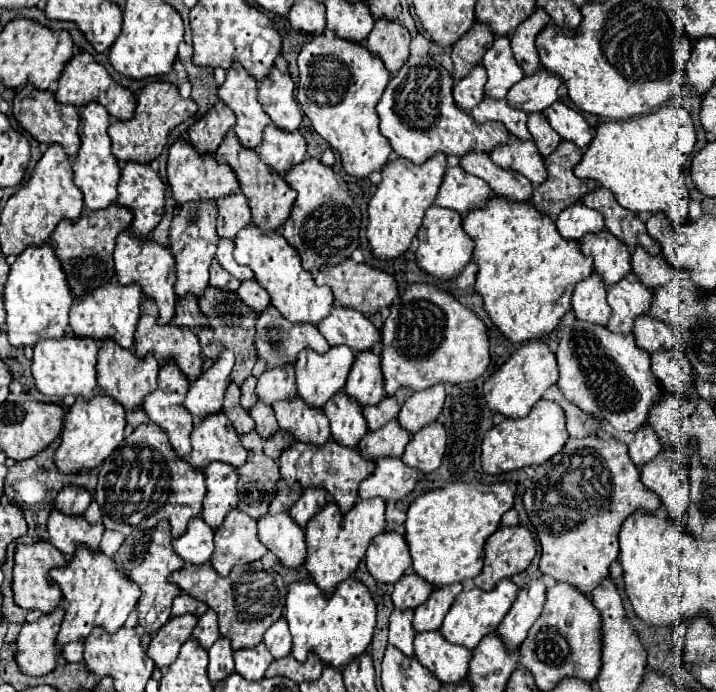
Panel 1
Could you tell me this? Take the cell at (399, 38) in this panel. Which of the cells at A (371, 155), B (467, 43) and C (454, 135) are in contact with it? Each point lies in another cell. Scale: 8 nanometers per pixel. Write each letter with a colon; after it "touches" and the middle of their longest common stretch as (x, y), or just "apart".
A: touches (378, 57)
B: apart
C: touches (402, 64)

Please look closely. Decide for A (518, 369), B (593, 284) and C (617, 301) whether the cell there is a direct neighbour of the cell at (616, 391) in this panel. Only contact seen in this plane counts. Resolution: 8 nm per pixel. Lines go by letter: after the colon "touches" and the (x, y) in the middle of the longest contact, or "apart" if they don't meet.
A: touches (558, 367)
B: touches (590, 321)
C: touches (617, 333)

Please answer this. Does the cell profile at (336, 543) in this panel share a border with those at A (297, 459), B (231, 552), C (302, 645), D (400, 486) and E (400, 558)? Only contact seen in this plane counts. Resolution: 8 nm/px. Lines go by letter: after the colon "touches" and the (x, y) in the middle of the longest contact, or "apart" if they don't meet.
A: touches (339, 506)
B: apart
C: touches (334, 588)
D: touches (375, 497)
E: touches (371, 541)

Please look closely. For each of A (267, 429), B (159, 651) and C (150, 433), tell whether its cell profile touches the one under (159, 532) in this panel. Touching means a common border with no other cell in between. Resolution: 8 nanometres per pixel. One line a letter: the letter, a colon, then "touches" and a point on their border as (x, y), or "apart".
A: apart
B: touches (163, 625)
C: touches (169, 524)

